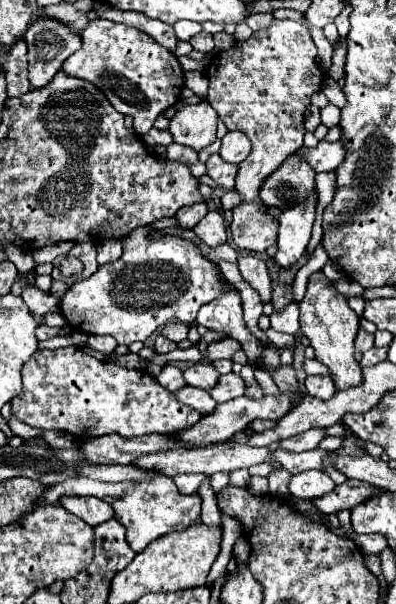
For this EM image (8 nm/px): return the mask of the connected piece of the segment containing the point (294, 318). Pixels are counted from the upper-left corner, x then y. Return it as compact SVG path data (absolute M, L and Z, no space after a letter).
M291 302L282 312L273 312L270 327L275 331L296 335L300 329L299 314L299 303Z

